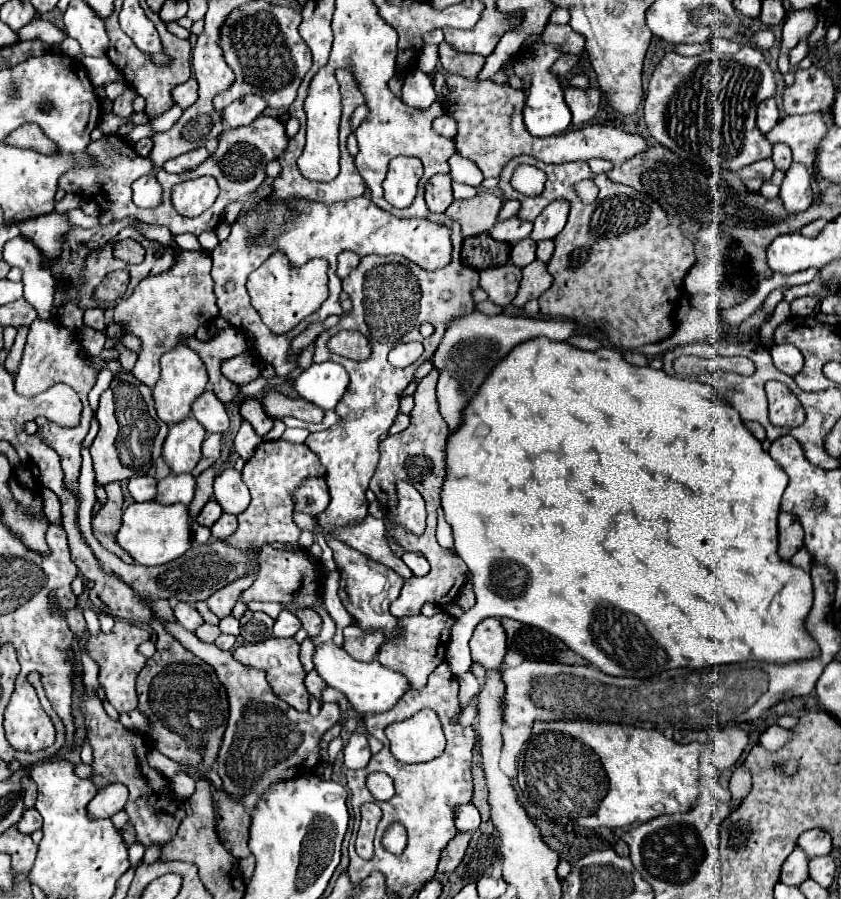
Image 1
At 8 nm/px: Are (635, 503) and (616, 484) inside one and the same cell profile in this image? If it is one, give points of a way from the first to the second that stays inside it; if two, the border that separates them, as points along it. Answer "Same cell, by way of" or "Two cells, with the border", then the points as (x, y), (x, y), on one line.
Same cell, by way of (630, 489)

